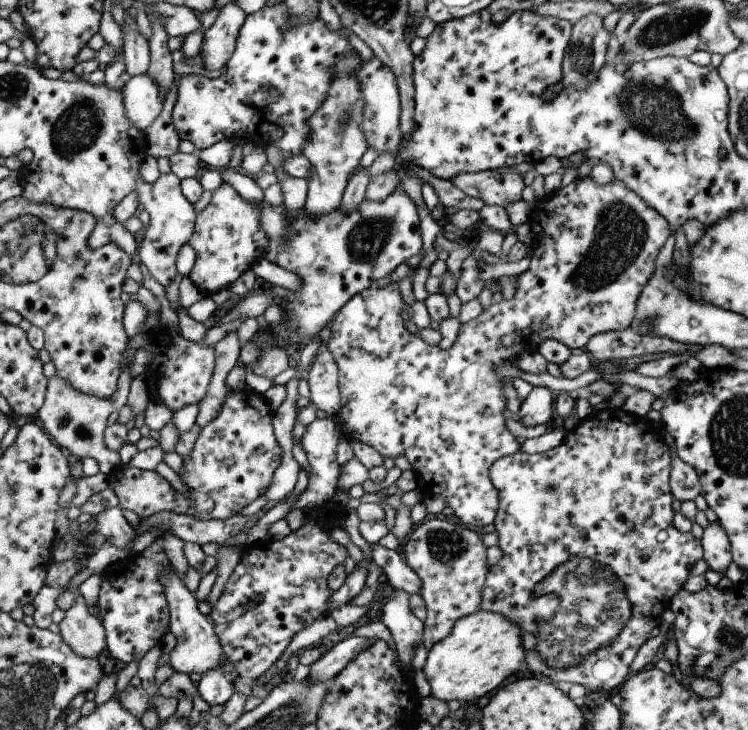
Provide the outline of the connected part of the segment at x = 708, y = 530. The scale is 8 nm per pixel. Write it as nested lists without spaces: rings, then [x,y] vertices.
[[[717,522],[708,523],[703,529],[700,544],[702,549],[702,560],[707,564],[708,569],[721,572],[722,575],[725,576],[726,568],[728,564],[732,562],[732,557],[730,554],[730,543],[723,528]]]

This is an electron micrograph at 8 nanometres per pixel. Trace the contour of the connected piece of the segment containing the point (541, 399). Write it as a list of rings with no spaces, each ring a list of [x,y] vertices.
[[[534,388],[527,401],[522,404],[517,413],[517,419],[525,426],[537,426],[540,424],[548,425],[556,419],[555,407],[558,393],[549,388]]]

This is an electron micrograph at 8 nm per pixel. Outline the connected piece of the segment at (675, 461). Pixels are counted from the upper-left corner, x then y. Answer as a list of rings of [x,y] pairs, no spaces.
[[[668,448],[670,468],[668,484],[672,498],[682,501],[693,501],[700,494],[700,483],[697,474],[689,464],[676,456],[676,450]]]

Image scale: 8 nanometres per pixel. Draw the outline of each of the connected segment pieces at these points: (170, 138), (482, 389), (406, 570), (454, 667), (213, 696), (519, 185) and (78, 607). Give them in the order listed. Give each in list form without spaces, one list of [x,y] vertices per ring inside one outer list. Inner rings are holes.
[[[175,75],[173,86],[167,92],[168,96],[162,115],[159,116],[158,120],[155,120],[155,124],[151,128],[147,128],[147,138],[151,140],[149,154],[154,158],[167,157],[170,159],[173,154],[179,153],[182,139],[173,123],[173,114],[179,99],[179,78],[181,76]]]
[[[591,176],[583,179],[578,178],[571,185],[562,188],[557,194],[547,195],[538,204],[539,206],[544,206],[545,211],[543,212],[545,214],[542,211],[538,214],[533,214],[535,216],[533,216],[531,222],[538,224],[542,229],[538,236],[540,241],[533,245],[534,254],[532,256],[531,267],[514,281],[516,288],[515,295],[510,300],[503,299],[499,304],[492,304],[476,319],[462,324],[457,342],[451,348],[443,349],[439,345],[428,344],[422,337],[419,337],[417,334],[411,334],[407,330],[402,313],[409,305],[401,293],[399,281],[394,281],[385,288],[377,288],[374,285],[367,291],[356,295],[338,313],[330,328],[331,336],[327,346],[334,356],[334,365],[340,370],[340,390],[342,393],[341,413],[339,416],[331,417],[333,422],[335,422],[335,426],[337,426],[337,430],[349,438],[370,445],[384,458],[395,459],[401,455],[406,457],[419,478],[425,481],[427,485],[426,494],[444,497],[446,504],[454,511],[454,518],[459,519],[461,524],[471,526],[471,528],[483,528],[484,526],[489,526],[489,524],[494,525],[495,520],[498,519],[501,497],[498,489],[494,486],[494,481],[491,480],[491,466],[497,460],[522,451],[522,445],[517,440],[518,436],[507,425],[508,420],[505,418],[507,398],[505,398],[505,392],[503,392],[503,384],[505,384],[506,380],[497,374],[497,368],[507,364],[507,362],[515,365],[515,360],[523,352],[539,350],[550,339],[557,340],[571,349],[579,348],[585,350],[590,341],[599,333],[627,329],[636,314],[637,301],[640,298],[642,289],[654,273],[659,250],[671,234],[667,222],[658,214],[657,210],[651,209],[649,205],[645,205],[619,180],[613,180],[605,185],[595,185]]]
[[[376,543],[372,546],[372,552],[373,562],[383,570],[394,590],[405,590],[410,596],[422,590],[423,580],[401,560],[395,550],[387,550],[385,546]]]
[[[480,611],[460,619],[451,635],[437,643],[429,652],[429,658],[424,667],[424,674],[431,688],[431,696],[445,703],[456,700],[459,704],[477,700],[499,690],[501,682],[525,667],[525,652],[523,650],[522,630],[513,621],[501,614]]]
[[[225,659],[220,666],[202,675],[197,690],[208,704],[224,706],[235,694],[239,678],[235,664]]]
[[[496,171],[463,173],[451,179],[469,197],[481,199],[486,205],[507,207],[510,203],[521,201],[525,190],[525,176],[519,172],[501,174]]]
[[[78,584],[72,585],[70,590],[75,594],[76,602],[60,622],[59,634],[79,656],[97,659],[103,650],[108,649],[104,625],[100,618],[89,612]]]

